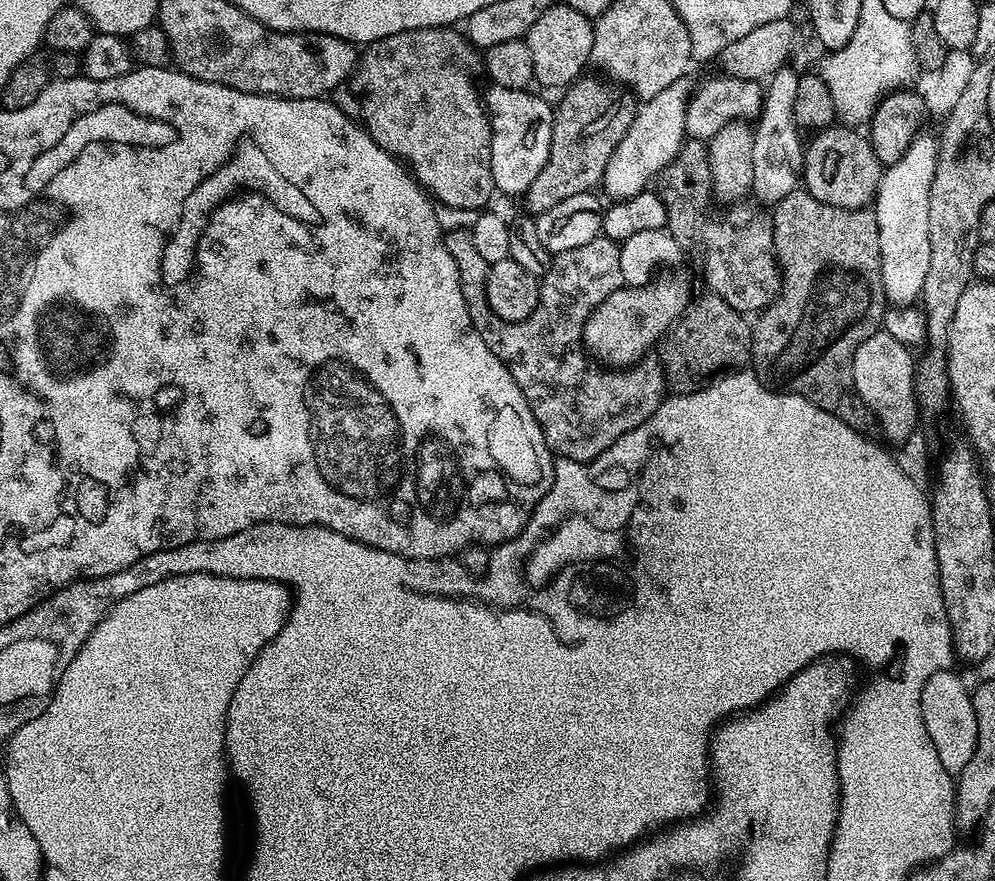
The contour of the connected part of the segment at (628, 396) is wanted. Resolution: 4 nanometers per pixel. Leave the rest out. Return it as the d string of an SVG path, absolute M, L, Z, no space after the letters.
M467 227L456 228L453 232L445 231L444 245L446 250L450 250L450 258L454 258L454 266L458 266L458 282L462 286L462 298L466 298L466 310L470 310L470 322L474 330L478 330L482 342L490 346L490 354L494 354L494 358L501 360L506 370L510 370L510 378L518 382L518 390L522 390L534 418L540 424L546 446L552 451L553 457L581 462L598 458L598 454L614 446L622 434L642 426L642 422L646 422L646 418L658 410L660 403L666 399L664 365L660 363L659 355L646 355L631 368L605 370L584 351L584 327L590 314L594 314L597 306L607 296L614 294L614 290L625 287L620 244L617 241L601 234L586 242L586 246L555 253L552 268L540 280L538 306L534 314L522 322L506 322L498 318L494 310L490 310L484 285L490 266L476 249L474 238Z

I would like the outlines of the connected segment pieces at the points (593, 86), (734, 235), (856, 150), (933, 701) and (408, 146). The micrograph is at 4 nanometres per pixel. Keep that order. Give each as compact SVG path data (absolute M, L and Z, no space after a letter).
M581 75L580 79L563 89L560 105L557 103L552 118L552 141L548 164L542 166L542 174L530 182L522 201L533 217L558 206L574 194L592 192L603 181L604 171L610 162L610 154L622 142L630 122L634 122L638 107L637 97L621 86L599 75Z
M685 139L675 158L660 172L658 191L662 206L666 206L666 231L679 242L681 249L697 248L704 255L704 280L708 283L707 291L711 295L720 296L722 302L726 302L741 314L759 314L769 308L780 295L780 265L776 262L771 215L767 211L758 210L755 203L737 202L727 205L723 209L724 213L716 216L715 210L712 209L714 197L708 145L705 141Z
M852 126L822 128L807 141L804 149L802 184L818 202L846 210L869 207L876 199L882 165L874 154L872 141L863 131Z
M942 669L926 680L922 686L919 705L930 742L941 759L942 766L953 776L959 775L973 757L977 746L977 719L974 715L971 691L953 669Z
M452 26L447 28L406 30L398 34L390 34L390 38L382 38L378 42L367 45L359 53L356 61L356 71L350 77L350 87L355 92L356 99L360 101L360 115L363 127L367 128L374 138L374 142L378 142L378 146L382 146L382 150L386 150L390 155L396 157L397 160L406 162L416 183L430 193L433 201L439 202L441 200L448 208L476 208L475 210L480 210L487 205L484 203L491 196L494 196L492 171L490 170L490 138L492 137L492 131L488 121L488 109L484 107L484 102L478 88L476 92L475 86L472 85L471 68L475 64L477 67L478 64L477 49L468 43L468 37L463 31L456 31L460 30Z

